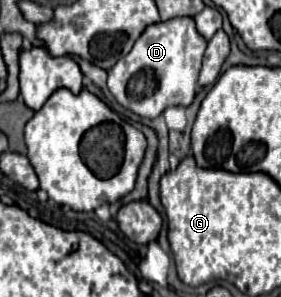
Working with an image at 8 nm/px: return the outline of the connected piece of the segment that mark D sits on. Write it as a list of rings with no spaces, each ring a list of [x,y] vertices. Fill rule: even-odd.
[[[171,18],[151,24],[135,46],[109,70],[109,92],[115,100],[141,118],[157,118],[169,106],[189,106],[197,94],[197,78],[207,40],[197,32],[193,18]]]

